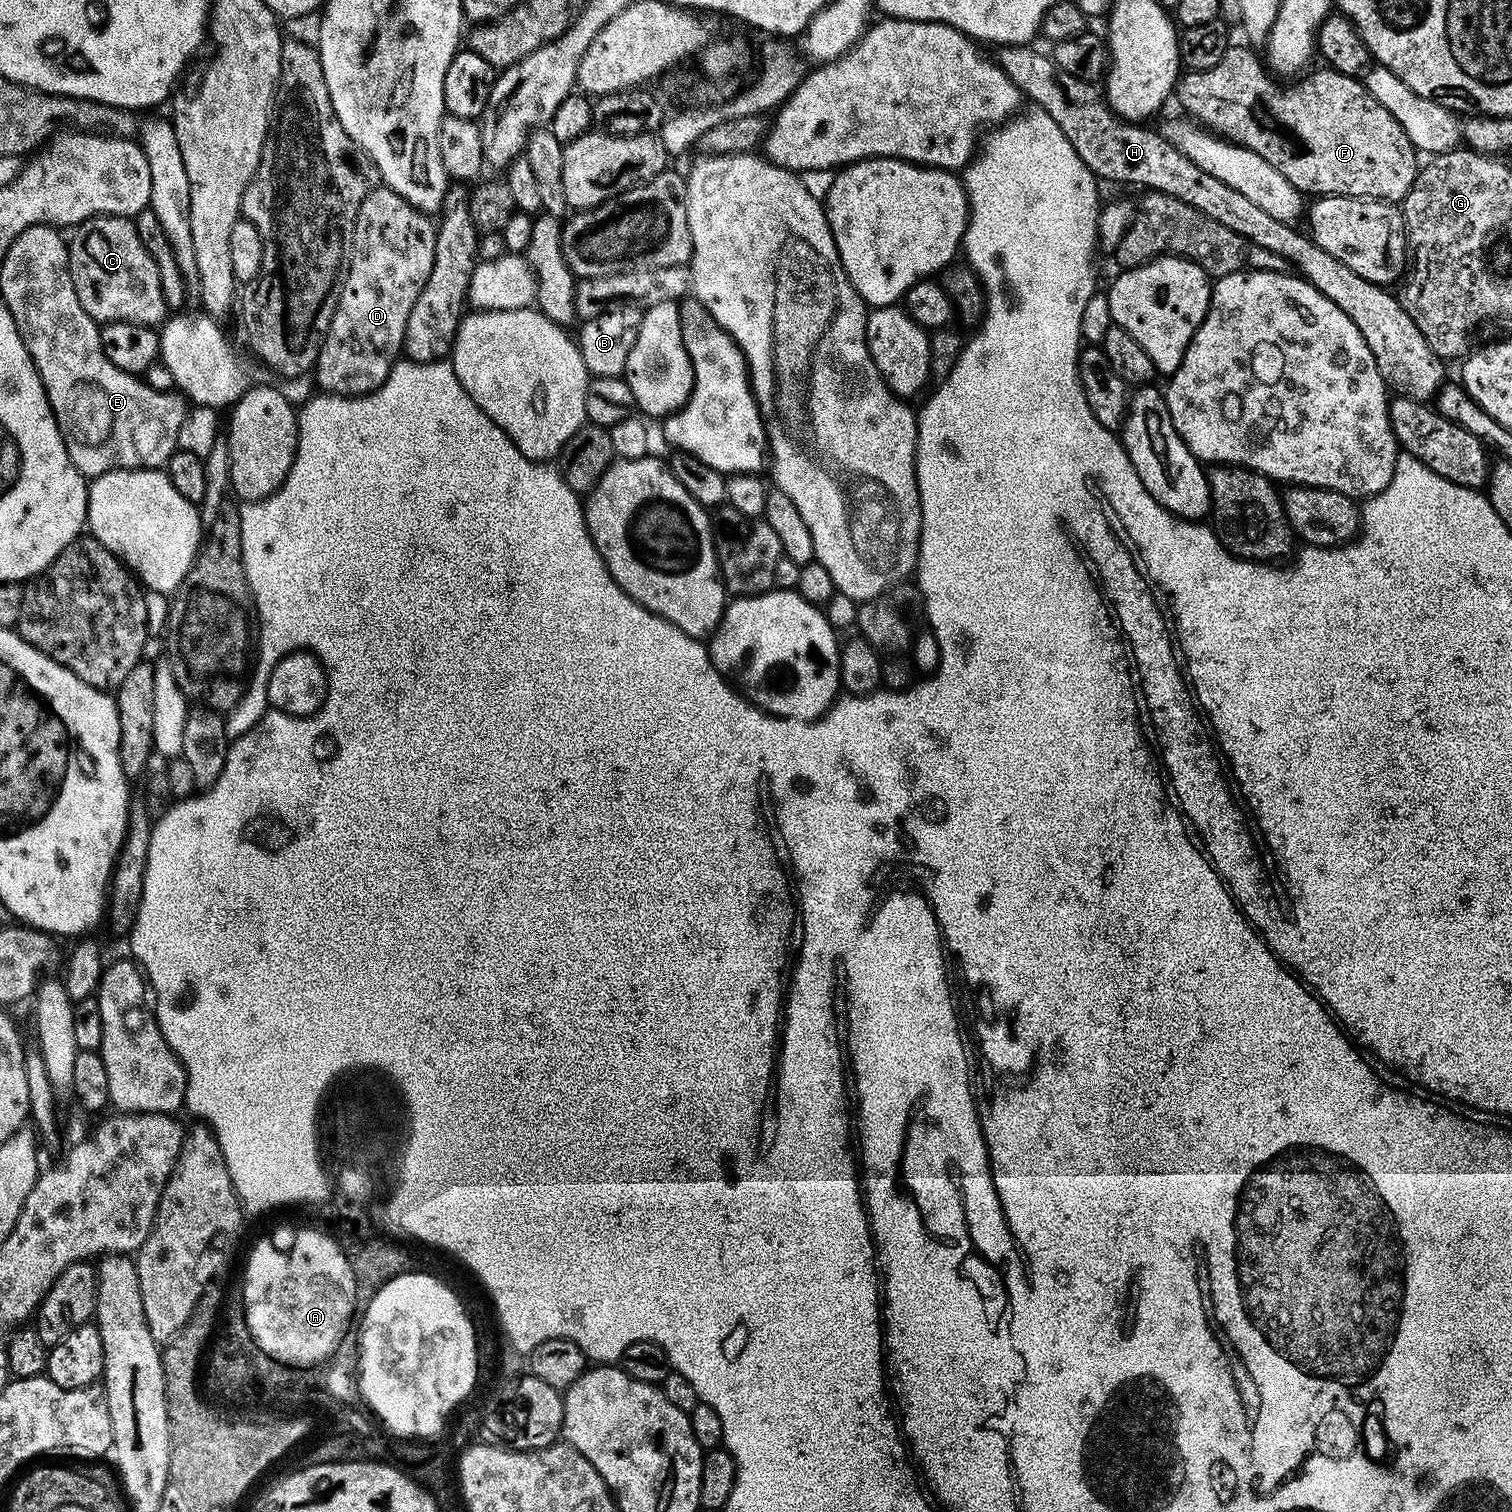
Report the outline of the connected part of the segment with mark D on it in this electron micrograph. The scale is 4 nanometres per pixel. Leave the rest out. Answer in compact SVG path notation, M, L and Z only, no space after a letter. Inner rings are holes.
M378 186L373 192L366 194L366 198L358 210L356 227L350 233L350 255L347 257L346 271L342 276L340 297L336 299L336 309L332 315L328 333L326 333L323 342L320 344L320 353L316 359L314 384L321 393L331 394L333 396L364 396L368 392L377 392L382 386L382 382L386 382L392 365L401 359L402 349L404 347L404 335L406 334L406 322L410 318L410 310L414 310L414 302L418 302L418 294L422 294L422 286L426 286L426 282L430 278L430 270L434 266L436 224L428 220L431 219L425 213L410 207L406 202L406 198L402 198L394 190L390 190L386 186Z

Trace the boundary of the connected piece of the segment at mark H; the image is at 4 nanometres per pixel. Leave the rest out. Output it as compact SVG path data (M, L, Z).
M1005 44L997 47L994 53L996 65L1006 74L1006 78L1010 78L1010 82L1014 82L1021 94L1032 99L1035 107L1041 108L1050 114L1050 118L1054 118L1054 122L1058 122L1058 130L1066 135L1094 176L1142 186L1143 189L1178 198L1222 226L1229 227L1234 233L1242 234L1258 246L1270 250L1270 254L1278 254L1278 258L1282 258L1289 269L1295 270L1322 294L1326 294L1326 298L1330 298L1330 302L1334 302L1334 306L1338 306L1338 310L1342 310L1342 314L1346 314L1346 318L1358 326L1362 338L1366 338L1366 346L1370 346L1370 354L1374 354L1378 374L1382 374L1385 386L1395 395L1428 402L1443 388L1446 383L1445 361L1434 354L1434 350L1430 350L1430 342L1426 342L1414 318L1406 314L1403 303L1397 297L1395 300L1387 287L1362 278L1362 274L1354 274L1346 262L1338 262L1334 254L1322 250L1309 235L1303 231L1300 233L1289 221L1270 218L1270 214L1255 206L1241 192L1220 182L1190 161L1159 131L1121 120L1108 107L1101 89L1095 83L1066 74L1047 51L1039 52L1032 47L1036 46Z

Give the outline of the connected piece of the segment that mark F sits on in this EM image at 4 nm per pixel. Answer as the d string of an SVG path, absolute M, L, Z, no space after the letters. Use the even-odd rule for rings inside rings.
M1230 44L1221 61L1217 66L1212 67L1208 71L1185 71L1176 83L1175 99L1178 98L1179 104L1194 118L1199 125L1206 127L1215 135L1222 137L1224 140L1233 144L1240 145L1254 151L1255 154L1261 155L1266 162L1270 162L1270 166L1274 166L1274 170L1278 170L1278 174L1282 174L1282 178L1286 178L1286 182L1290 182L1297 188L1301 194L1313 192L1313 197L1322 196L1359 196L1370 200L1382 200L1385 202L1400 202L1408 195L1408 191L1412 189L1412 183L1416 180L1418 171L1417 148L1411 144L1410 138L1406 136L1406 130L1402 130L1402 126L1398 126L1398 122L1394 122L1390 110L1383 108L1379 102L1374 99L1374 94L1370 94L1366 90L1366 86L1357 77L1347 76L1341 72L1335 72L1333 68L1327 66L1321 67L1321 72L1312 72L1305 78L1301 84L1292 84L1287 88L1287 83L1281 82L1279 79L1273 78L1265 63L1256 56L1255 49L1249 45Z

